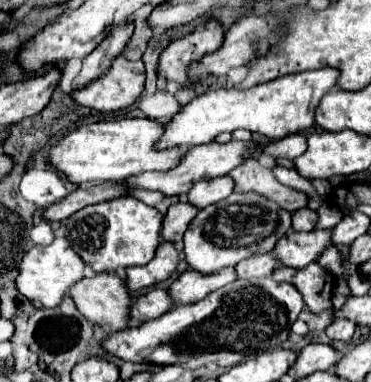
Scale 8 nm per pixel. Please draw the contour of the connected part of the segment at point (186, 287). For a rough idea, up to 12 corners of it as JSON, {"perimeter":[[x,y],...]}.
{"perimeter":[[235,266],[213,274],[185,270],[169,286],[175,304],[203,300],[237,278]]}

